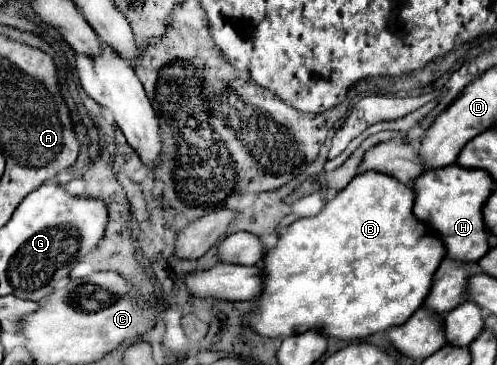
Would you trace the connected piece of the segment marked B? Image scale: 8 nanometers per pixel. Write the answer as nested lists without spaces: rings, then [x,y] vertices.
[[[362,172],[362,174],[354,176],[350,180],[350,184],[342,192],[336,194],[334,200],[326,202],[326,206],[324,206],[324,210],[320,214],[296,220],[288,228],[288,232],[284,236],[280,236],[280,242],[276,244],[276,248],[268,250],[266,256],[264,256],[264,292],[258,298],[258,310],[248,316],[248,322],[250,322],[252,330],[262,334],[262,336],[268,336],[268,338],[278,338],[278,336],[300,334],[300,332],[306,332],[306,330],[318,326],[330,338],[362,340],[362,338],[366,338],[370,334],[384,332],[384,330],[388,330],[392,326],[404,324],[424,304],[424,300],[426,300],[426,296],[428,296],[428,292],[432,288],[432,276],[438,270],[440,262],[446,258],[446,246],[440,240],[440,236],[432,228],[428,228],[424,222],[416,220],[416,216],[412,212],[414,198],[416,196],[414,196],[414,188],[412,186],[402,184],[400,180],[394,180],[392,176],[386,176],[384,172]]]

